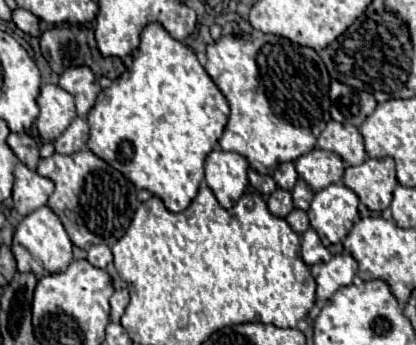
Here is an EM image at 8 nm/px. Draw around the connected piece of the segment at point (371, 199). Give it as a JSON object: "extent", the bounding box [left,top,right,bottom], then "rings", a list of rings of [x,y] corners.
{"extent":[342,157,398,211],"rings":[[[368,157],[362,165],[348,167],[342,181],[370,211],[384,211],[386,207],[390,207],[392,191],[398,185],[394,159]]]}

